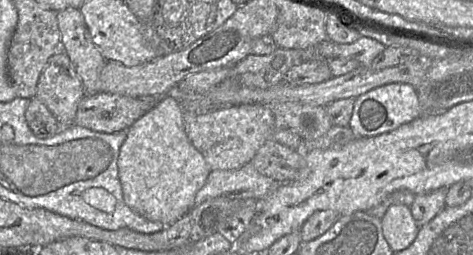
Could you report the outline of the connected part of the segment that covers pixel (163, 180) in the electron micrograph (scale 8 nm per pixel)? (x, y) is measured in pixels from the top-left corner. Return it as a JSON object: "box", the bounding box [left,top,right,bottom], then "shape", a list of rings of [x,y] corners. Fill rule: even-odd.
{"box":[117,96,211,225],"shape":[[[165,96],[127,130],[117,161],[124,202],[149,221],[172,225],[194,207],[196,193],[211,172],[185,132],[183,107],[178,98]]]}

